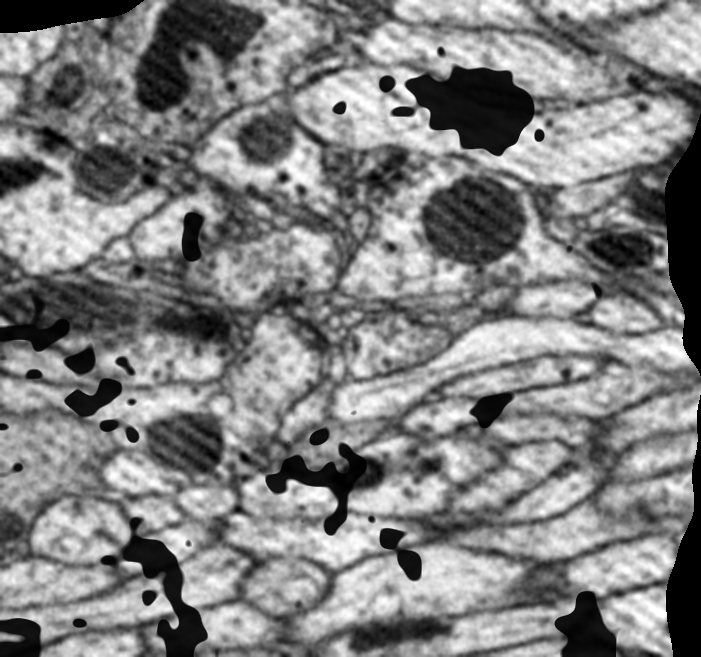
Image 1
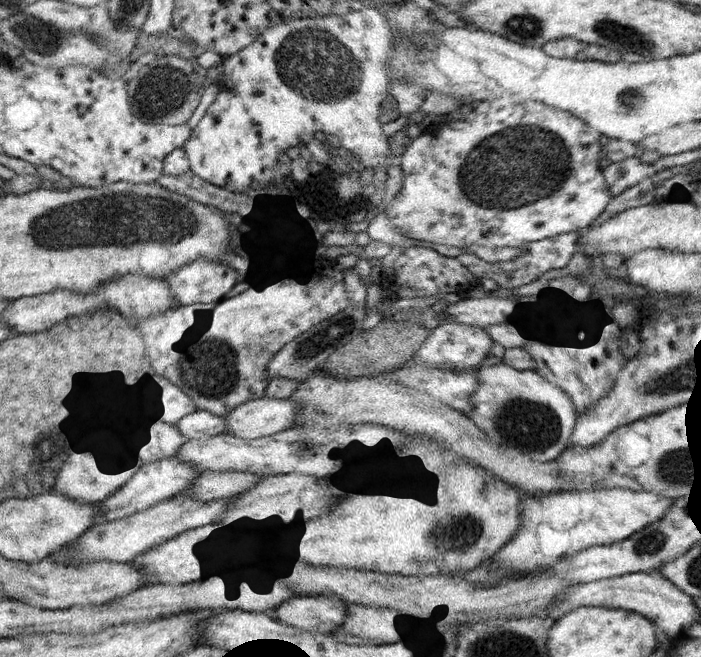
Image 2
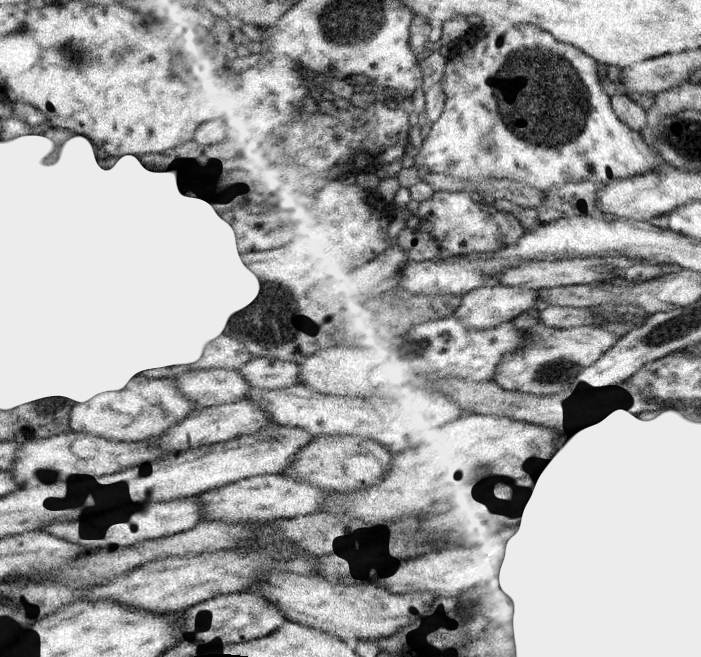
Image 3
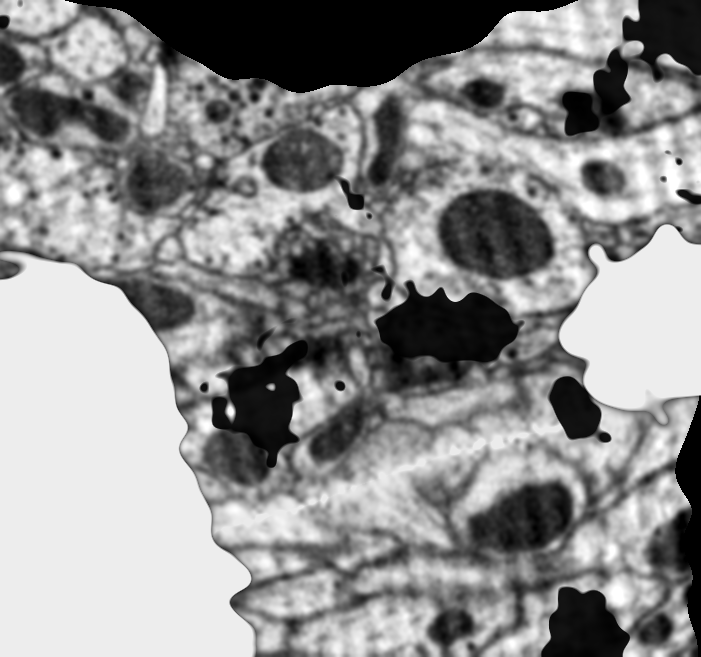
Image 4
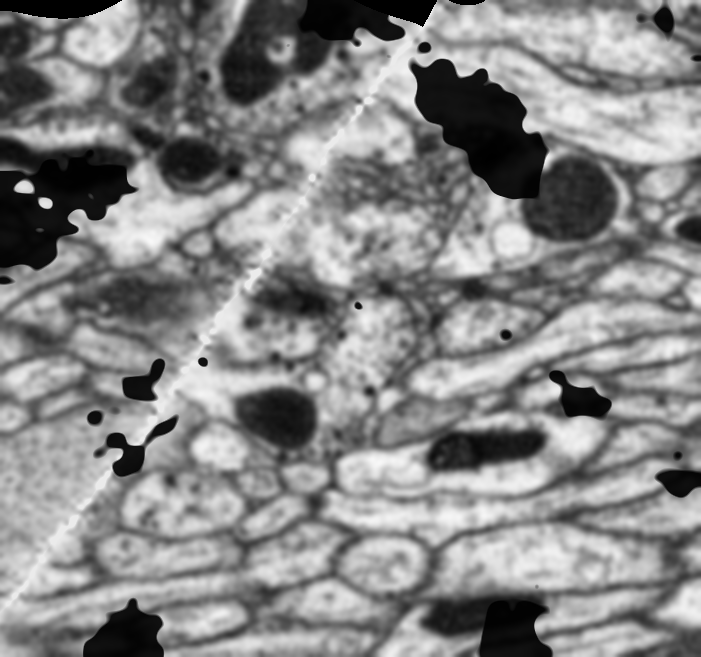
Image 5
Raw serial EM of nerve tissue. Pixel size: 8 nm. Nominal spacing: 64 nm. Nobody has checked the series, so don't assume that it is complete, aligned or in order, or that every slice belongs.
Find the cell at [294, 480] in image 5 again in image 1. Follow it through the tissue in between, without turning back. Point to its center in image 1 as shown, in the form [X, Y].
[205, 504]

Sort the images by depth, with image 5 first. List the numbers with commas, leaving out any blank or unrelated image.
5, 1, 3, 2, 4

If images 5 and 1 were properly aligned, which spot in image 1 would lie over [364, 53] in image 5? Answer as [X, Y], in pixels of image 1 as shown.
[276, 59]

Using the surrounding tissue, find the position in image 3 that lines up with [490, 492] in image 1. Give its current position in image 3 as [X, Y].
[542, 368]

